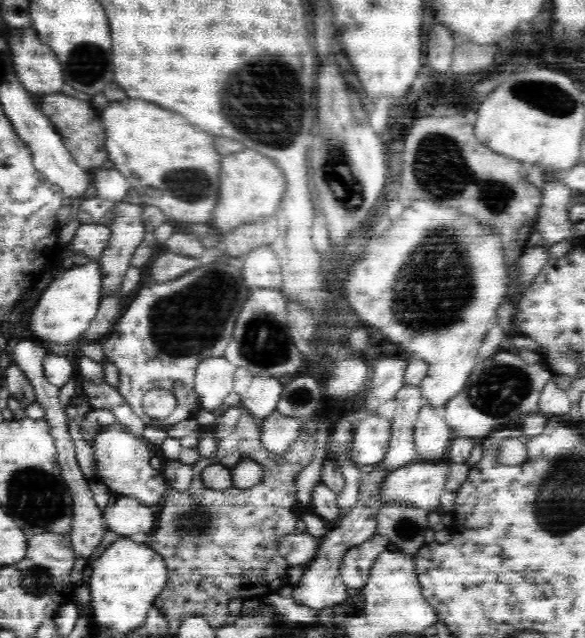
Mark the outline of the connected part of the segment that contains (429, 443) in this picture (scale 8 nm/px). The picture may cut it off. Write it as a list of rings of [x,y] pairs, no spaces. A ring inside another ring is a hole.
[[[426,401],[419,410],[414,432],[417,460],[446,458],[451,440],[451,428],[447,426],[444,408],[433,408]]]

